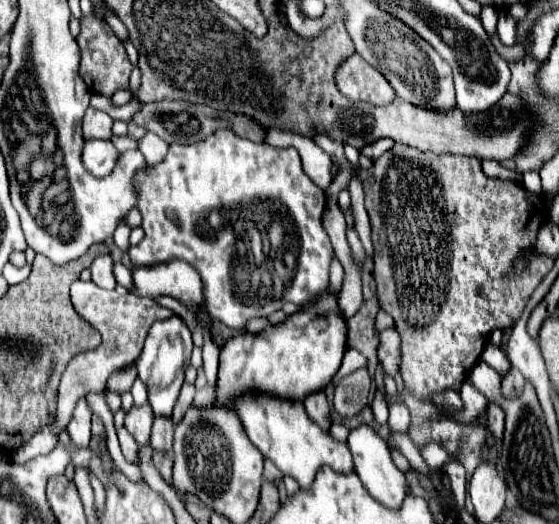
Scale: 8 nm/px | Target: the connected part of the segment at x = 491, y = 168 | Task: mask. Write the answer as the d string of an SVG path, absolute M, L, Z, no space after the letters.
M483 160L483 172L491 178L505 178L505 180L513 180L513 182L523 182L521 174L515 172L515 170L509 170L505 166L501 166L499 162L493 162L493 160Z

